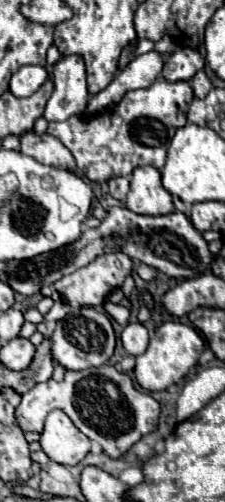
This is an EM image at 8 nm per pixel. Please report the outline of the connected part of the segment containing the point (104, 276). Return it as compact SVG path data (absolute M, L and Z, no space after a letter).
M121 251L105 253L105 255L95 257L87 267L77 269L71 275L65 275L61 281L55 283L55 289L75 309L79 309L79 307L99 307L99 305L103 305L107 301L107 295L113 289L123 285L123 279L127 275L131 275L131 267L133 267L133 263L131 263L131 259L125 253L121 253Z

